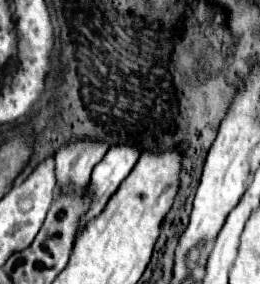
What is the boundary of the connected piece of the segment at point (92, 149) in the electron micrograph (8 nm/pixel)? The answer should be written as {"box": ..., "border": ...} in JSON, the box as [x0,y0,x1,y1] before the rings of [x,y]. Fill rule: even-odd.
{"box":[55,138,109,188],"border":[[[75,138],[61,146],[55,152],[55,162],[57,162],[57,184],[63,188],[65,182],[75,182],[75,184],[85,184],[91,178],[93,166],[105,156],[109,150],[107,140],[91,140],[91,138]]]}

